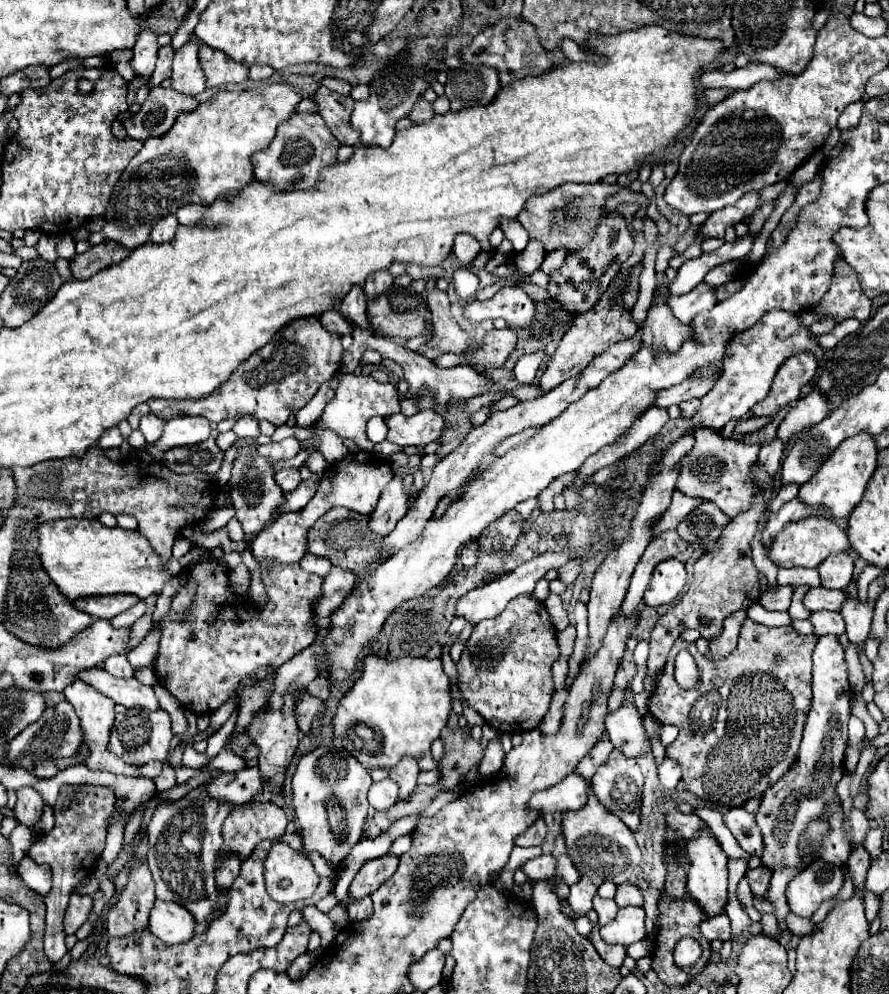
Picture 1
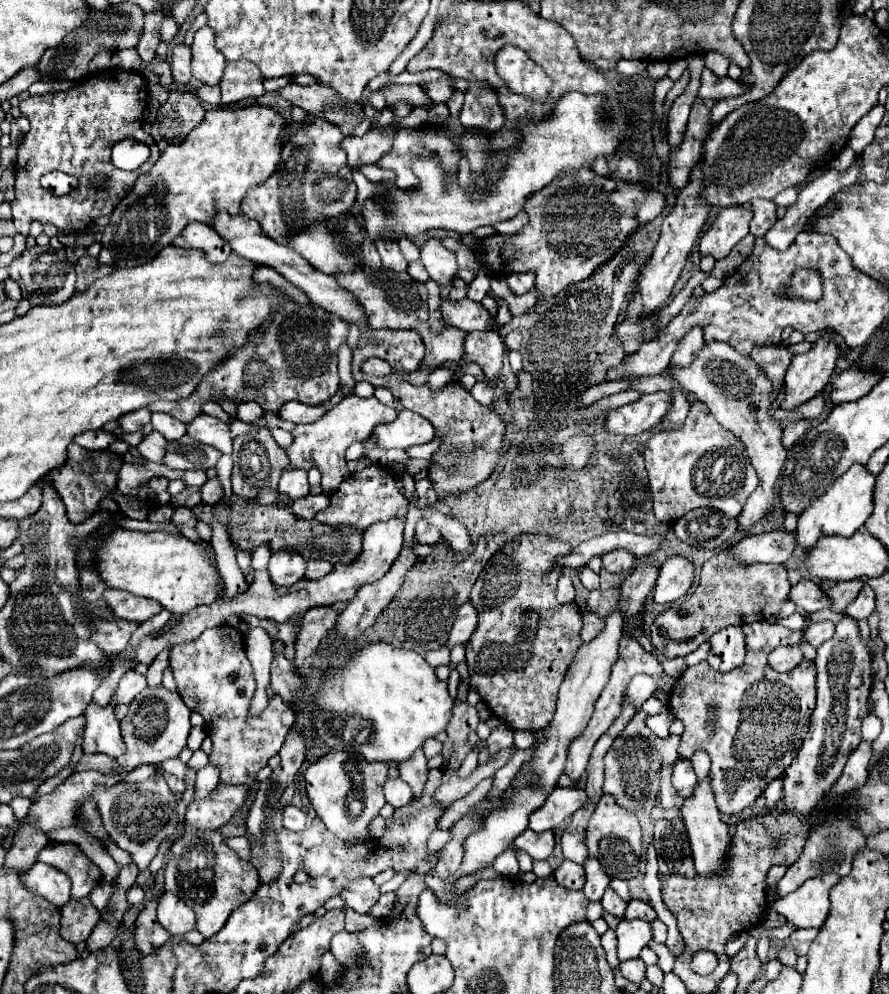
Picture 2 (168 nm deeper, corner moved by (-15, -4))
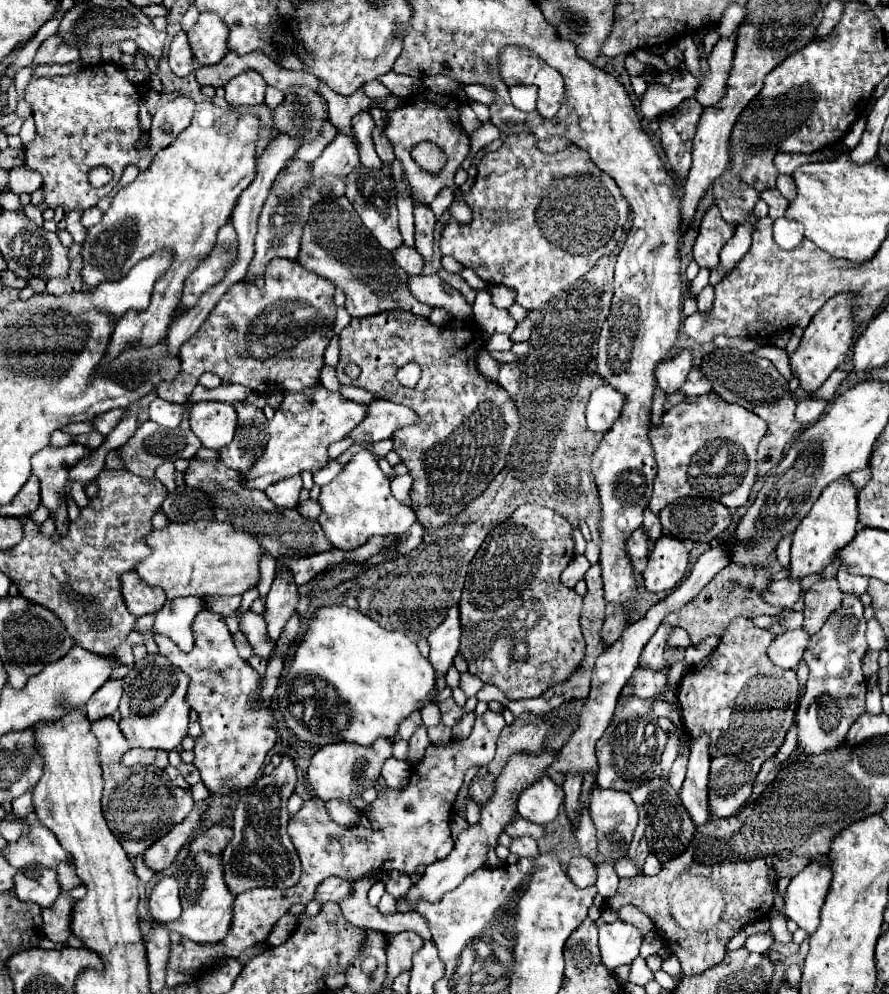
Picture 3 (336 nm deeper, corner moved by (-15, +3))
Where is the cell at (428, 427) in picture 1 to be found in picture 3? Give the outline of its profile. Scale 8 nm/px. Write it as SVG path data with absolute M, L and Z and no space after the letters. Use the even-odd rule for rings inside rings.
M372 400L368 406L368 416L346 436L354 444L380 442L384 438L392 438L396 428L406 424L416 424L416 414L406 408L384 400Z

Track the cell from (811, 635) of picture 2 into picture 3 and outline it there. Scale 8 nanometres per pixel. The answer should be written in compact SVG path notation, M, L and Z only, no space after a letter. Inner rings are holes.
M802 628L784 632L772 640L772 644L768 648L768 658L780 668L786 668L786 670L794 668L802 660L808 640L810 640L810 636Z

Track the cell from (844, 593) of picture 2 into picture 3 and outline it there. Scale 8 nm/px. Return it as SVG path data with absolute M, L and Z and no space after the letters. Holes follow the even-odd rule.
M834 578L818 580L806 594L804 594L804 622L802 628L814 636L826 622L832 610L840 608L842 592Z

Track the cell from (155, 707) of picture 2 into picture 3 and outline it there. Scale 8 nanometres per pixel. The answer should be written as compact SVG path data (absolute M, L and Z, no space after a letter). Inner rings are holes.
M146 654L142 660L134 662L130 672L122 678L124 696L120 700L120 730L130 742L130 746L174 750L180 746L182 738L188 736L188 676L176 668L164 654Z

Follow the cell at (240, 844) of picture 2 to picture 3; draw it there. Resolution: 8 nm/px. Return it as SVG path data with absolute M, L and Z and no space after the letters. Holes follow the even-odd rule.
M210 826L204 832L200 830L190 842L190 858L196 856L198 852L210 852L216 856L228 846L230 840L232 840L232 828L228 826Z

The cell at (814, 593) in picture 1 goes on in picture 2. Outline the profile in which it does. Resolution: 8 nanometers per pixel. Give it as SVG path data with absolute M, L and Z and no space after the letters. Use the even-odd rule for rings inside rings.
M802 579L796 587L792 587L790 599L796 603L800 613L814 613L830 607L828 597L824 595L824 591L820 591L820 585L808 579Z

